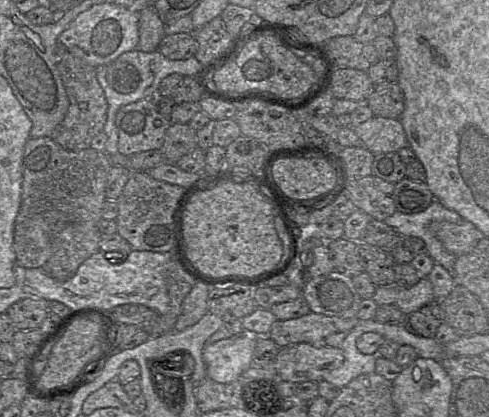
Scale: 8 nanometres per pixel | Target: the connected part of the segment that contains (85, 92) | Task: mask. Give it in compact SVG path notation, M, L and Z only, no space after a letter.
M57 42L56 66L65 87L69 107L63 121L54 130L52 138L58 145L68 151L80 151L90 148L95 135L103 132L108 104L96 75L96 68L74 56L63 44Z

